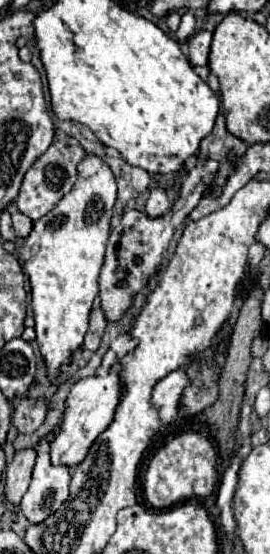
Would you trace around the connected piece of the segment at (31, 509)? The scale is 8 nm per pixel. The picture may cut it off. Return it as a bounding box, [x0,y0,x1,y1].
[21,433,69,523]

